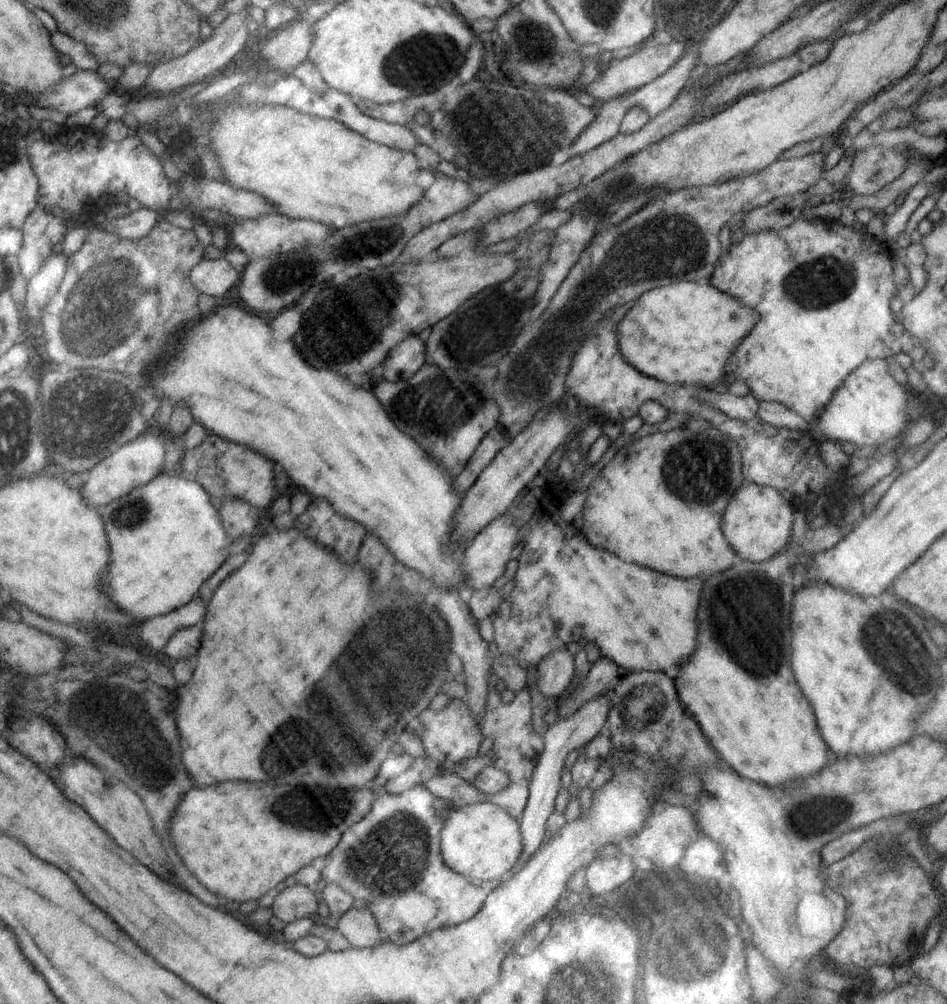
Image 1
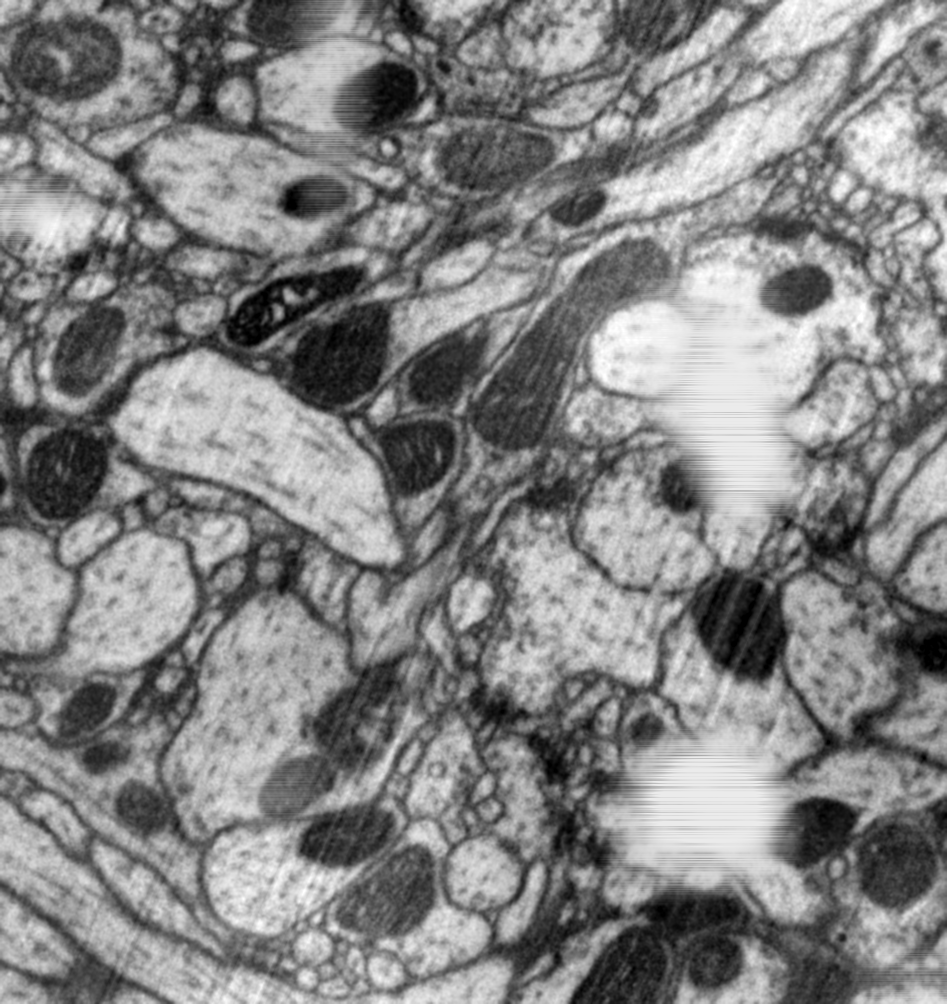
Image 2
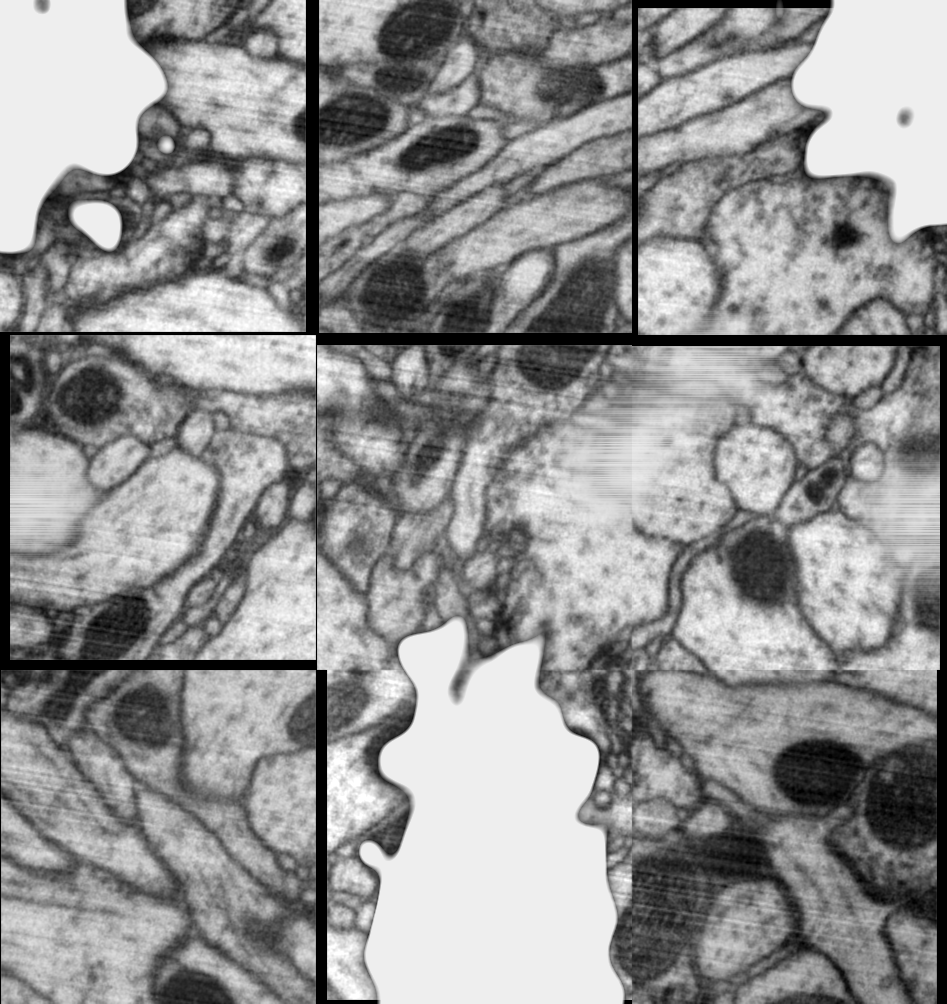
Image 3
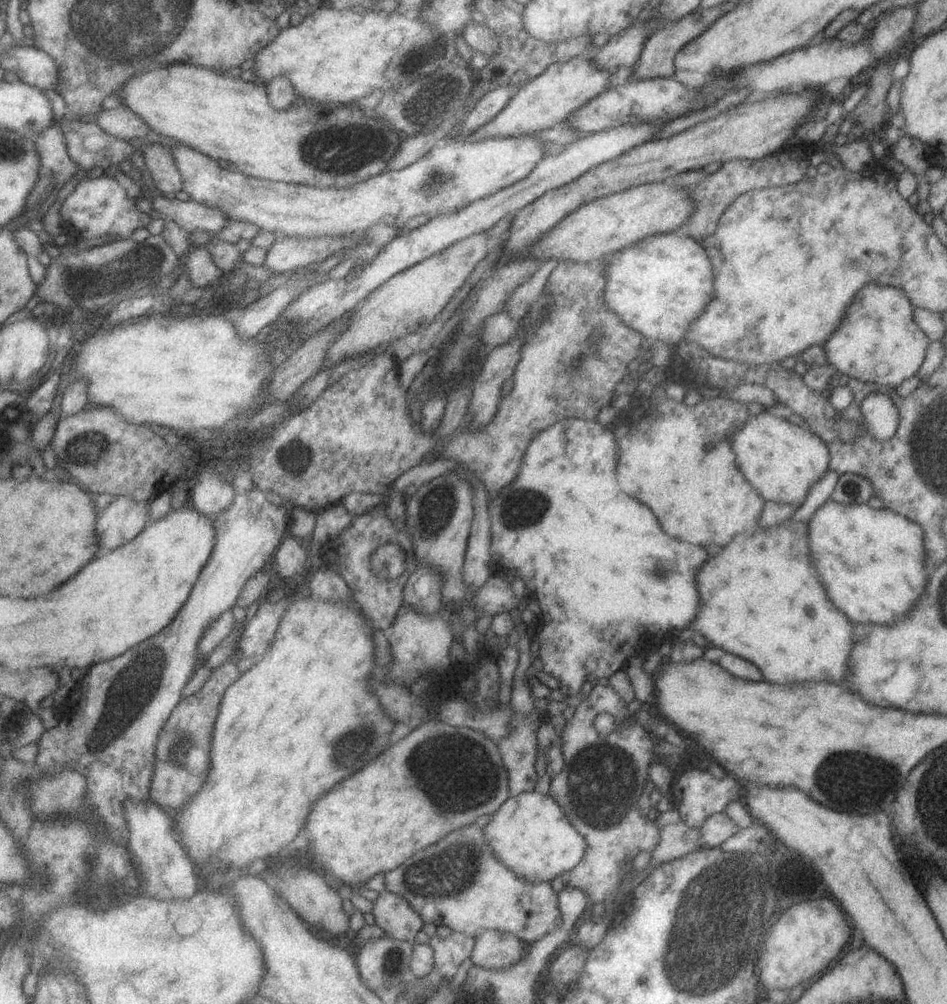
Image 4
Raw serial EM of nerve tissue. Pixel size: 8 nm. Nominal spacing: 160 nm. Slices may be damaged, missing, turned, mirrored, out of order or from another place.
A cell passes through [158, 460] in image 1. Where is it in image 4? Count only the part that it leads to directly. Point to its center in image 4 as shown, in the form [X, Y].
[121, 521]

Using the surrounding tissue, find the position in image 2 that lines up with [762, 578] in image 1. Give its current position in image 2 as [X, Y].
[759, 591]

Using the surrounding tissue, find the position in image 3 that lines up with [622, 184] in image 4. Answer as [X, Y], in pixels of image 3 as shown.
[605, 164]

